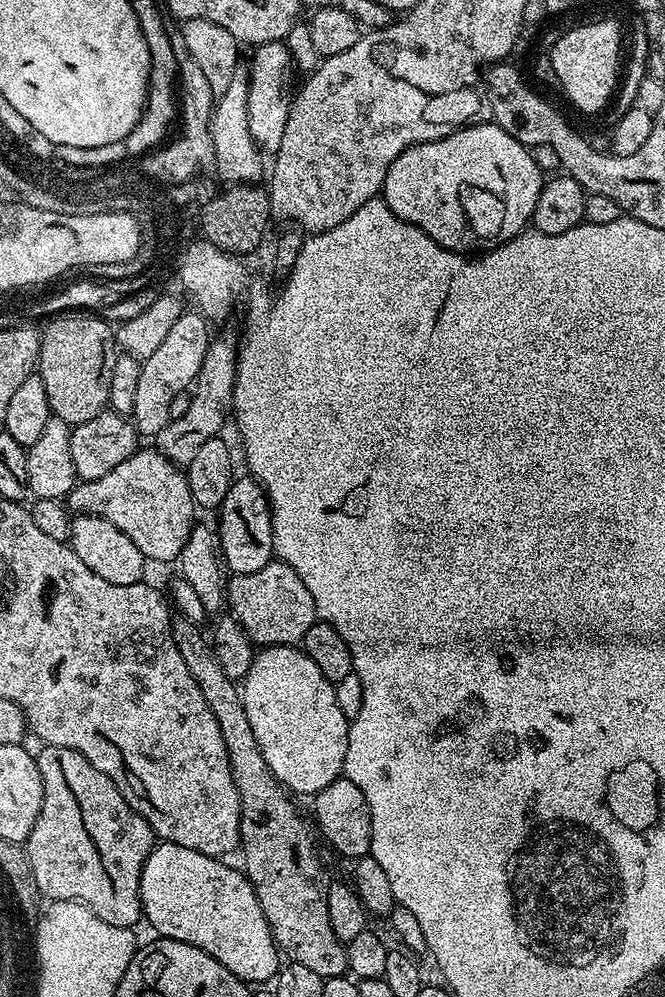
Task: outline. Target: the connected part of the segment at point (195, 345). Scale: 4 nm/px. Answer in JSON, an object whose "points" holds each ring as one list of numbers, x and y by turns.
{"points":[[199,310,191,311,181,311,180,317,166,333,165,340,158,345,158,350,154,350,154,354,140,365,138,390,134,394,134,410,130,419,141,437,155,438,166,427,172,419,170,402,174,402,178,394,188,392,196,382,198,370,202,370,202,358,206,358,210,339,210,324]]}

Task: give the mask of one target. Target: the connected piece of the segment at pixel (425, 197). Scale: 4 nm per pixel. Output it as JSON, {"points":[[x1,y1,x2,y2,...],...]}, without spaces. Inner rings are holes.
{"points":[[495,122,469,124,441,140,407,148,386,170,382,199,400,220,418,226,438,246,461,254,483,254,513,240,531,225,538,194,546,176,534,162,529,149,506,134]]}

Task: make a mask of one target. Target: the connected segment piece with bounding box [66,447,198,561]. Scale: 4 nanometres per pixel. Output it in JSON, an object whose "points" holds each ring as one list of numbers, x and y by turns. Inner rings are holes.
{"points":[[141,447,130,458,126,458,126,462,114,466,114,470,110,470,110,474,102,478,80,480,67,496,66,504,73,513,104,516,114,522,114,526,118,526,118,530,122,530,122,534,126,534,126,538,130,538,130,542,134,542,134,546,138,546,138,550,142,550,149,561,175,561,197,523,198,509,190,494,187,475,177,465,169,462,161,452,148,448]]}

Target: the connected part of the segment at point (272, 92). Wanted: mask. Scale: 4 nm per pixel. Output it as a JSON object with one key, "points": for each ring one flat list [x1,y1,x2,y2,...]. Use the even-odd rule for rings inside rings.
{"points":[[275,40,269,44,259,45,252,56,252,69,246,72,248,77,248,129,254,138,254,142,260,147,261,153,275,154,282,142,284,127,288,121,288,109,290,107,290,91,288,83,294,77,292,55,288,52,287,43]]}

